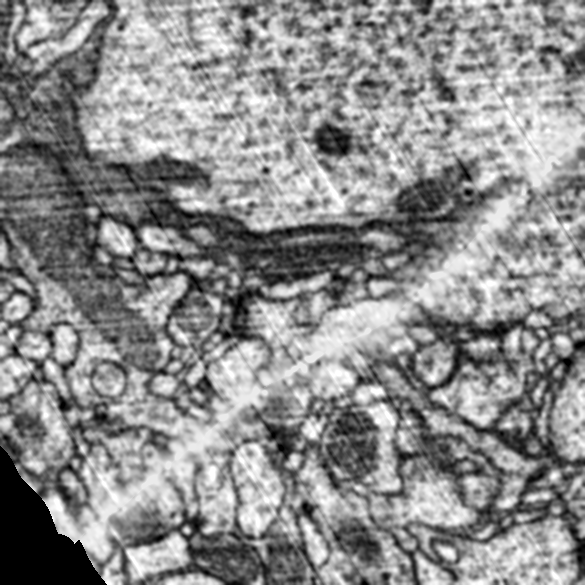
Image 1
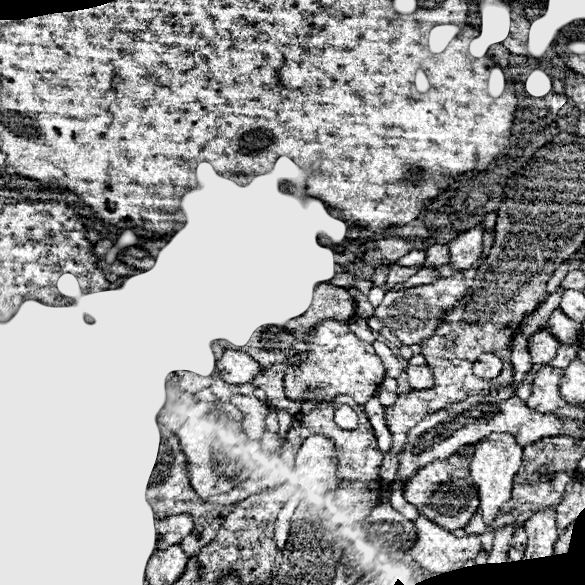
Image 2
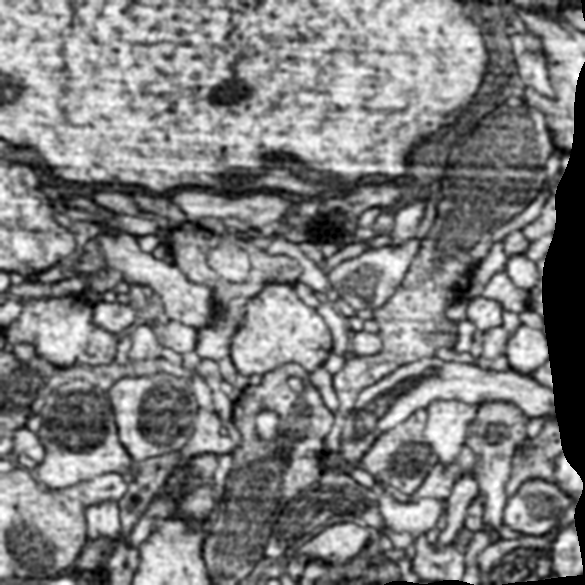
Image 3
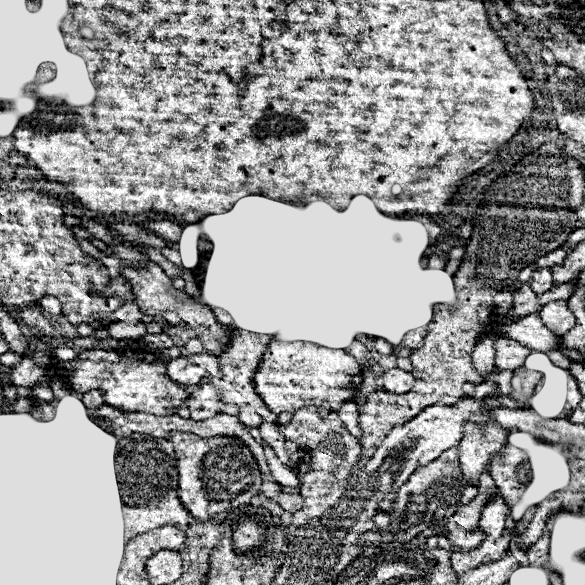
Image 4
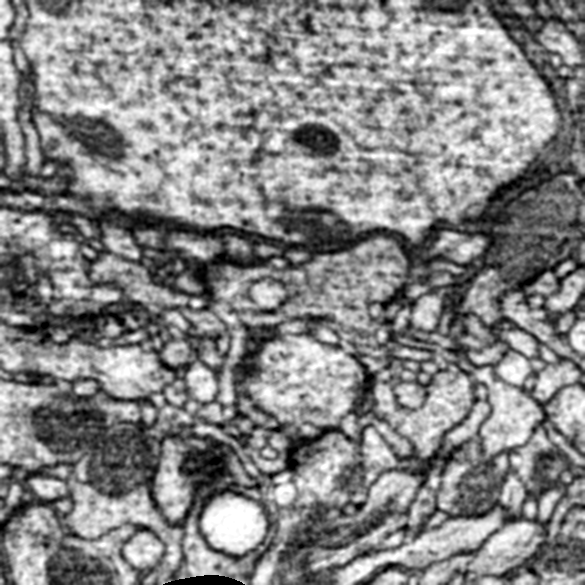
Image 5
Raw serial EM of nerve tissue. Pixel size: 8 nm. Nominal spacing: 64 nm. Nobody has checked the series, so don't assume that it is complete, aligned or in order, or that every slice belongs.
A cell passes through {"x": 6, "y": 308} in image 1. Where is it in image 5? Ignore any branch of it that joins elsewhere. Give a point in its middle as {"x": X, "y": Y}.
{"x": 583, "y": 337}

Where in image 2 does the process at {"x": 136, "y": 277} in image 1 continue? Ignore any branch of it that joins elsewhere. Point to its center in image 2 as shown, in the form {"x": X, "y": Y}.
{"x": 427, "y": 276}

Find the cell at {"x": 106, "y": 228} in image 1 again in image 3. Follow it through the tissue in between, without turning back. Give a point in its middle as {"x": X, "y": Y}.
{"x": 408, "y": 221}

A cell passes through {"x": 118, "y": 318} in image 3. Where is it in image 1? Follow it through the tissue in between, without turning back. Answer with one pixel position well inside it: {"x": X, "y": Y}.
{"x": 434, "y": 364}

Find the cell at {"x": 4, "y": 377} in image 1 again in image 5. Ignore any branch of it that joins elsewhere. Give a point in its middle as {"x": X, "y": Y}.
{"x": 573, "y": 411}

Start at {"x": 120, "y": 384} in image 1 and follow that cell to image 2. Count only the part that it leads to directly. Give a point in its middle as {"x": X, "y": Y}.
{"x": 488, "y": 367}

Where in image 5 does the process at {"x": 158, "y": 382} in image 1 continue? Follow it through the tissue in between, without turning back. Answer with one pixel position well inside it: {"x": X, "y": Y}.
{"x": 412, "y": 395}

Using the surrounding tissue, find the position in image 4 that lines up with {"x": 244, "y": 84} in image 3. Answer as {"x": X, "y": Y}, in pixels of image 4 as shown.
{"x": 280, "y": 118}

